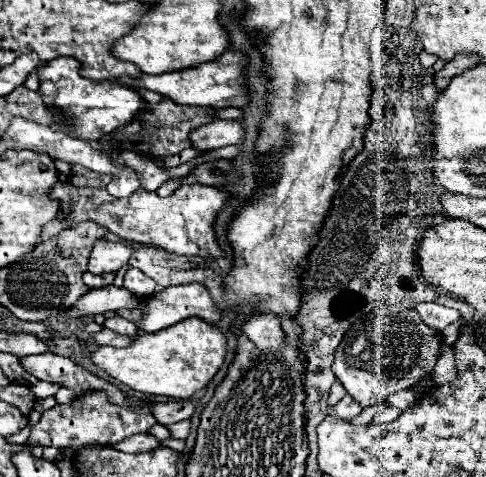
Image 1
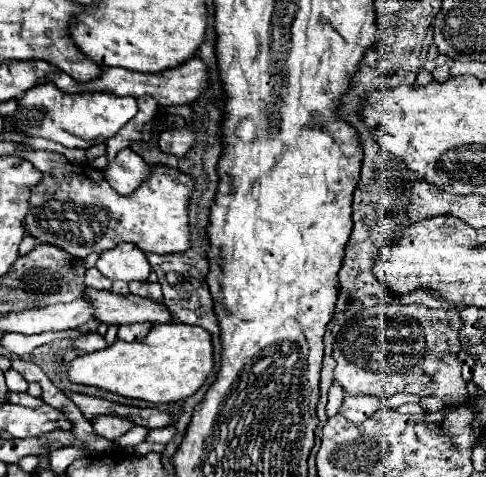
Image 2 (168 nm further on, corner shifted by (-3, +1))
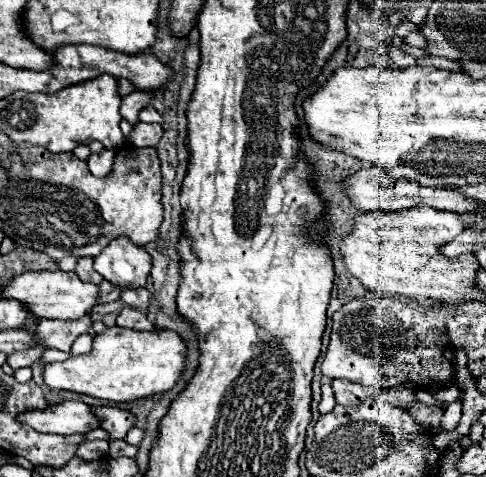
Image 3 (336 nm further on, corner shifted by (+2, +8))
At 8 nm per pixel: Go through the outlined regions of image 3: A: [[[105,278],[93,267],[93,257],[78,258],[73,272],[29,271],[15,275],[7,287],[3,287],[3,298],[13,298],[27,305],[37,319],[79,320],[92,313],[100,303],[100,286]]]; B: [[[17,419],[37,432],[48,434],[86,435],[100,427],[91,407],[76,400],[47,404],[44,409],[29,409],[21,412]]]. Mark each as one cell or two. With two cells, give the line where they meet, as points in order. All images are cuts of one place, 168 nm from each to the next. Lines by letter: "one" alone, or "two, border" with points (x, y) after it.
A: two, border (73, 272), (84, 281), (93, 282), (98, 285)
B: one

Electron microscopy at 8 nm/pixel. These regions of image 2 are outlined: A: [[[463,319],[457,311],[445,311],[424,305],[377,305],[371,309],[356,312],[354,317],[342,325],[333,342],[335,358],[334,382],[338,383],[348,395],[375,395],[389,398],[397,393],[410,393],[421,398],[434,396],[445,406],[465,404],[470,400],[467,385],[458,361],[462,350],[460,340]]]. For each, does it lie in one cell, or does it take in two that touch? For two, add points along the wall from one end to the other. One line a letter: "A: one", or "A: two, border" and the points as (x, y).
A: one

